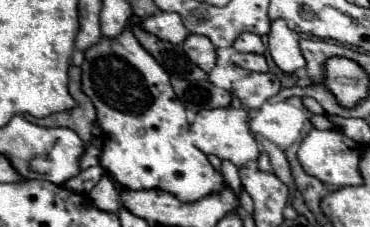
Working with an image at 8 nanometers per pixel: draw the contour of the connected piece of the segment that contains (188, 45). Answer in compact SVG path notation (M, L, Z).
M189 34L183 42L183 50L205 72L211 72L217 64L217 50L211 44L211 40L207 40L207 36Z

